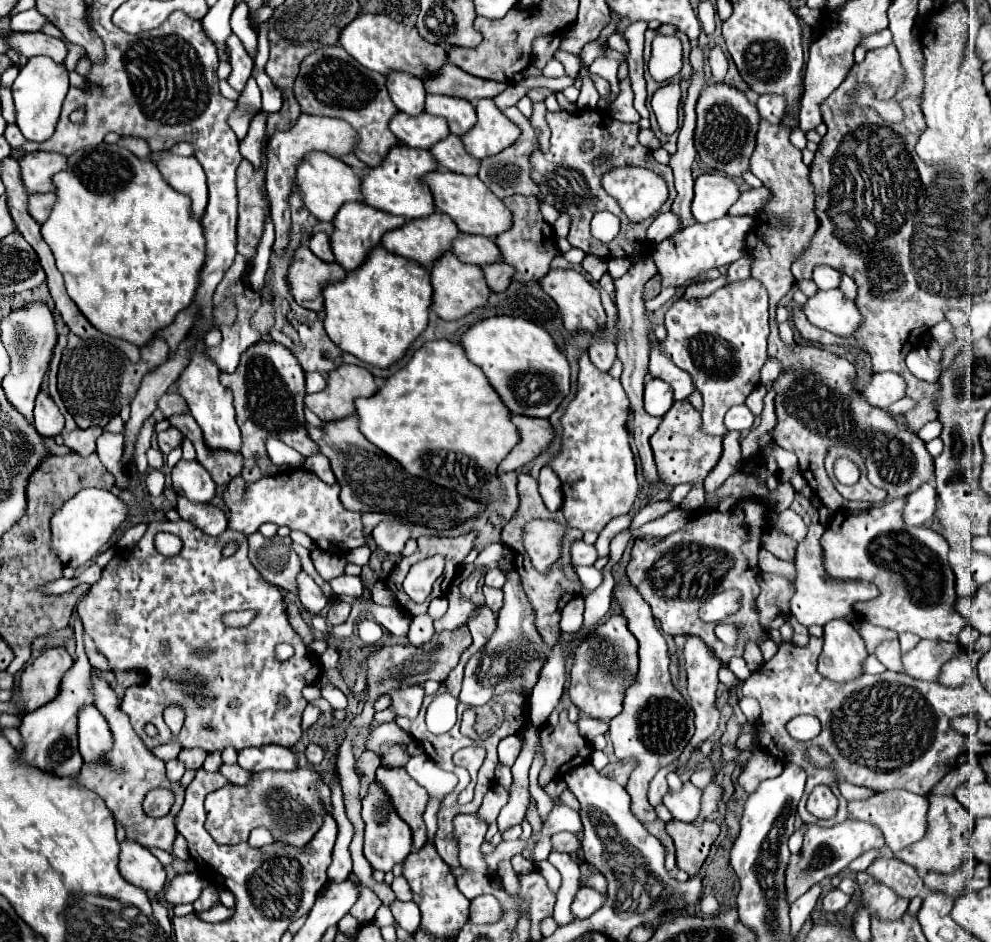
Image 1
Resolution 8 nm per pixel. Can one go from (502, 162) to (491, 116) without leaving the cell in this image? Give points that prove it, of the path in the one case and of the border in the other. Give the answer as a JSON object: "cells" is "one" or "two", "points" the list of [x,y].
{"cells":"two","points":[[481,160],[508,149],[521,136],[519,127],[502,110]]}

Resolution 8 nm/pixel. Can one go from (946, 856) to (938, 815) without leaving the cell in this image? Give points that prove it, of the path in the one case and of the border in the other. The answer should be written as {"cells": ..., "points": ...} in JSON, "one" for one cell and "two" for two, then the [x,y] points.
{"cells":"one","points":[[942,836]]}

